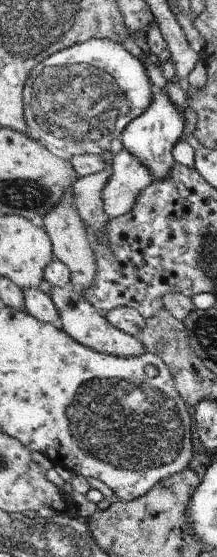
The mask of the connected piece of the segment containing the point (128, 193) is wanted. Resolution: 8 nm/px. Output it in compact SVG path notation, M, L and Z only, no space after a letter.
M122 149L112 161L112 175L103 191L104 213L117 218L130 211L136 197L152 183L150 171L134 159L132 153Z

